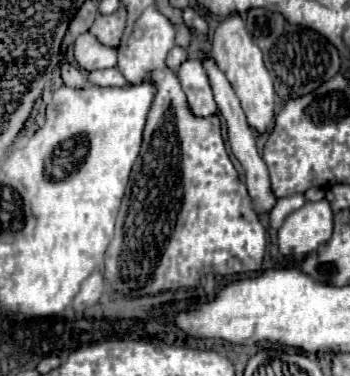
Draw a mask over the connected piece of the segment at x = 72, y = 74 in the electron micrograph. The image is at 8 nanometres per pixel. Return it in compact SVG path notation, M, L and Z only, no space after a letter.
M61 60L59 70L61 70L61 78L63 78L63 82L65 82L67 86L71 86L71 88L81 88L81 86L85 86L85 76L87 76L87 72L71 68L71 64L65 62L65 60Z

